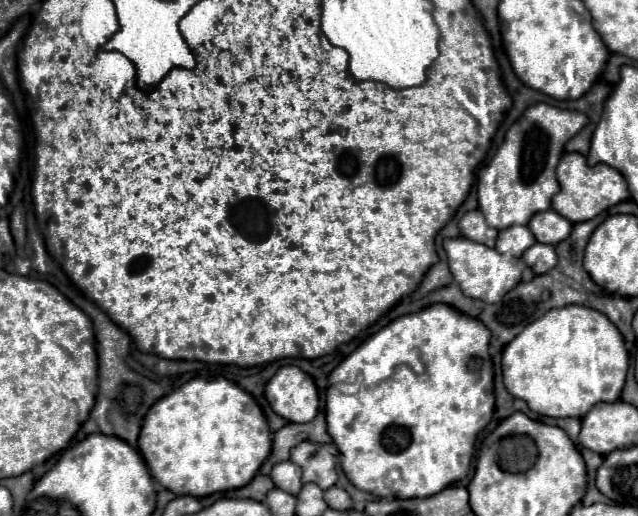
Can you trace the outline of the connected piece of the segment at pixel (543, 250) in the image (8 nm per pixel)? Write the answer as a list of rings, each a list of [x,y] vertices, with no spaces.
[[[535,243],[533,247],[529,247],[523,253],[523,263],[527,267],[533,269],[535,275],[543,275],[549,273],[555,265],[557,265],[557,253],[553,245],[543,245],[543,243]]]

